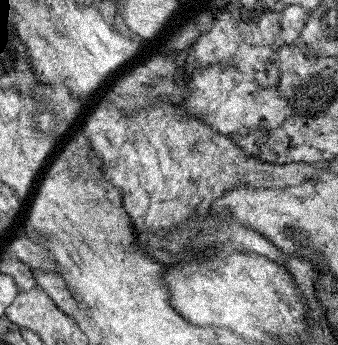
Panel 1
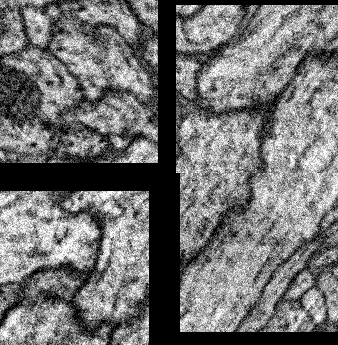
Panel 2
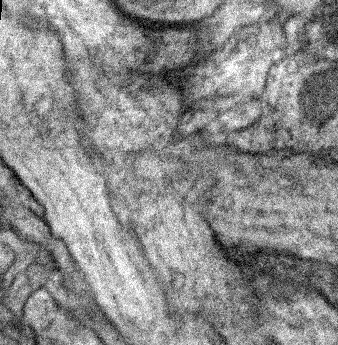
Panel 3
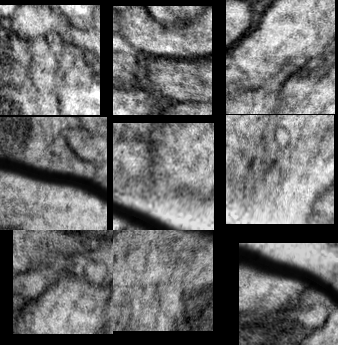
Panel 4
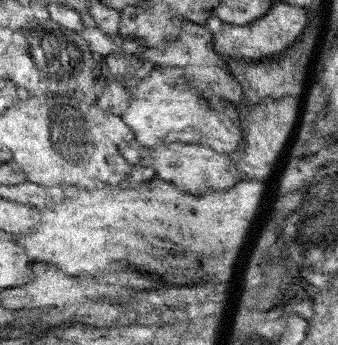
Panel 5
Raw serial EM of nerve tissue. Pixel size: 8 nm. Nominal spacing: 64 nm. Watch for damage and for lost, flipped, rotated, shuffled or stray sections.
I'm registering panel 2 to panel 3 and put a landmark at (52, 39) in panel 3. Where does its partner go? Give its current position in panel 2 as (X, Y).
(310, 58)

